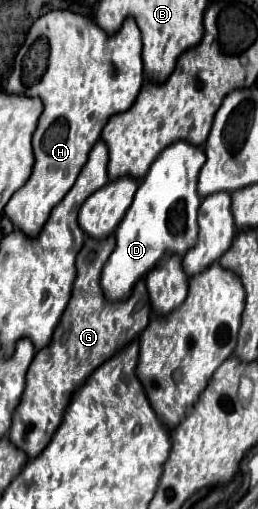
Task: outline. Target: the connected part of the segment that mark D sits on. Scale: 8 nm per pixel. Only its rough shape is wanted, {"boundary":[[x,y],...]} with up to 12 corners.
{"boundary":[[174,142],[140,180],[102,270],[108,302],[198,238],[204,150]]}

